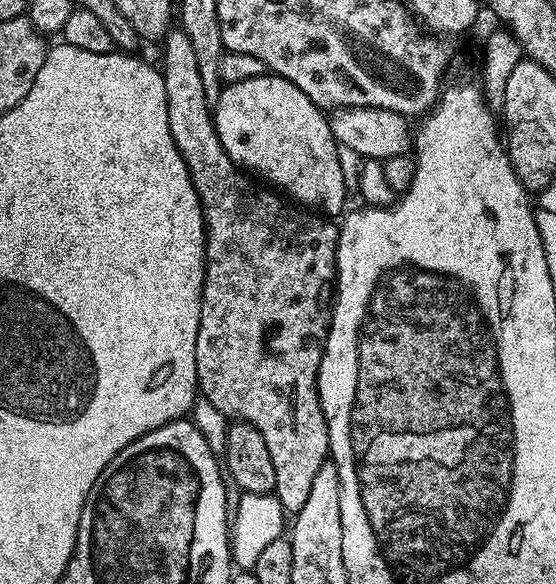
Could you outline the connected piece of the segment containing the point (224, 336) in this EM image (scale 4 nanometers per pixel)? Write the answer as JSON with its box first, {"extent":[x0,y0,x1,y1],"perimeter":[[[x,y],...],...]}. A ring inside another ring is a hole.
{"extent":[161,27,339,515],"perimeter":[[[180,27],[171,28],[164,38],[165,45],[166,50],[162,53],[163,66],[161,65],[161,68],[164,70],[162,78],[164,79],[164,91],[168,103],[168,127],[180,155],[188,167],[190,178],[196,187],[196,195],[202,200],[206,218],[206,277],[202,280],[202,310],[200,311],[200,323],[196,335],[198,387],[201,396],[208,403],[212,403],[212,407],[216,407],[216,411],[220,411],[227,419],[246,421],[252,427],[256,427],[256,431],[260,431],[260,435],[264,435],[264,443],[268,443],[268,455],[272,455],[272,467],[276,467],[276,487],[273,496],[277,497],[287,514],[296,515],[300,511],[300,507],[304,507],[304,503],[308,500],[308,494],[312,492],[312,482],[316,479],[316,471],[320,471],[320,467],[327,461],[330,451],[327,419],[318,398],[318,372],[322,362],[322,353],[326,349],[326,336],[330,330],[330,318],[332,316],[332,294],[336,289],[339,226],[333,225],[330,222],[333,220],[327,219],[325,216],[303,211],[301,208],[287,203],[277,192],[271,191],[269,188],[263,187],[261,184],[258,184],[259,186],[253,185],[249,181],[251,178],[239,166],[235,165],[216,135],[212,103],[204,95],[204,83],[200,80],[200,67],[196,67],[196,55],[192,52],[192,43],[188,40],[188,35],[184,35],[184,31]]]}

